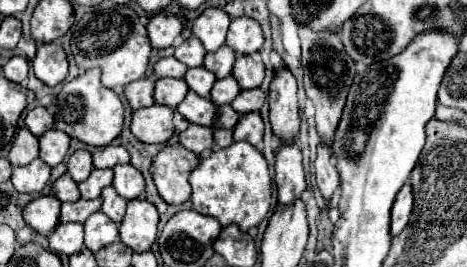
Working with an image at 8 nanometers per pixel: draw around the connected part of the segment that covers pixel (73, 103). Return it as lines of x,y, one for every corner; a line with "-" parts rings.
91,69
65,83
57,95
55,111
55,127
91,147
107,147
123,127
123,103
111,89
101,85
99,77
101,69

